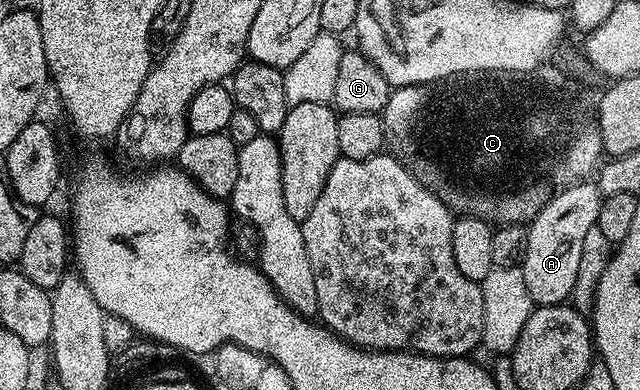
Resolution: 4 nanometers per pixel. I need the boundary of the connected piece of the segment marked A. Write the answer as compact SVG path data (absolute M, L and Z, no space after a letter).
M583 179L566 186L567 189L547 200L545 207L528 225L528 255L524 255L520 268L535 306L561 305L573 298L576 271L580 271L580 250L584 248L588 231L598 224L603 195L597 184Z

